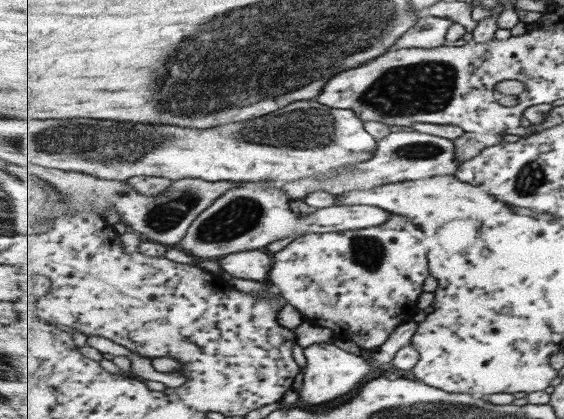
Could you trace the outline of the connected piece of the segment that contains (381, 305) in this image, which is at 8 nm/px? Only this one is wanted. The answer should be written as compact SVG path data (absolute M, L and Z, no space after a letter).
M391 213L391 219L379 227L347 232L319 231L295 238L273 254L275 264L269 281L280 289L287 303L295 307L305 320L333 331L334 339L354 341L365 351L377 351L399 325L417 315L423 285L431 274L429 248L431 245L420 226L405 215Z

